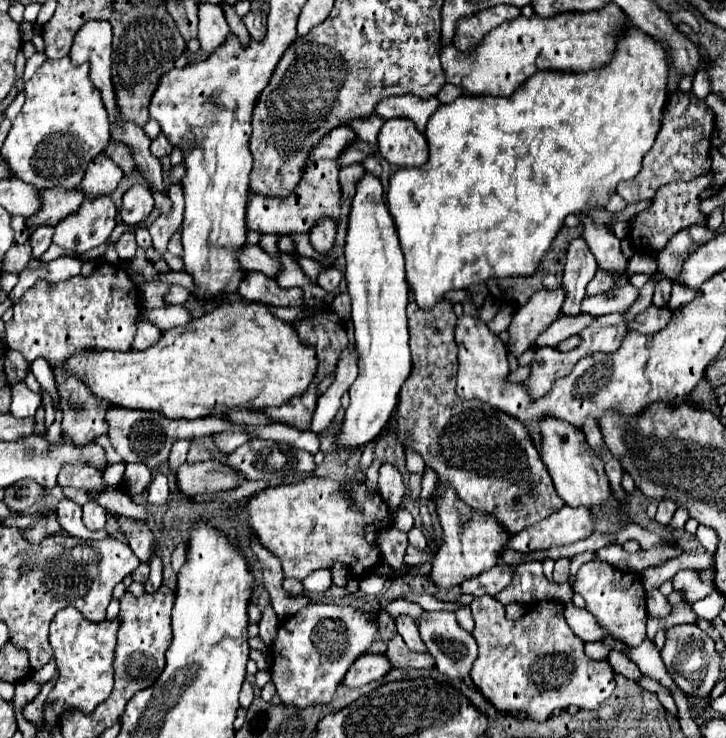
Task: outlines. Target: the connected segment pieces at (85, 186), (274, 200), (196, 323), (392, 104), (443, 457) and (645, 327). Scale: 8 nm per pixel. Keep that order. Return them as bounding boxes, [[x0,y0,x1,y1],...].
[[79,153,123,199],[247,159,339,235],[63,303,317,419],[375,95,439,133],[395,299,565,535],[629,305,673,335]]

